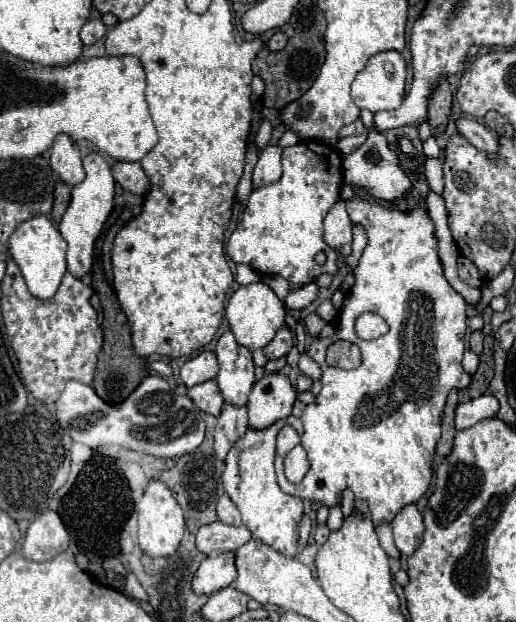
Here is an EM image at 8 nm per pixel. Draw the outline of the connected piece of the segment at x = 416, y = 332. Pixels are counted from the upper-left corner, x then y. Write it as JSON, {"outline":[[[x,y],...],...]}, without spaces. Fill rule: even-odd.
{"outline":[[[353,197],[351,201],[347,201],[347,213],[351,217],[353,223],[361,223],[365,229],[367,229],[367,235],[369,235],[369,243],[355,267],[355,287],[351,289],[349,297],[345,299],[345,307],[343,311],[339,313],[337,317],[337,335],[333,337],[327,337],[327,339],[317,339],[315,343],[311,343],[309,347],[309,355],[321,365],[321,371],[323,371],[323,377],[321,377],[321,383],[323,383],[323,389],[315,395],[315,403],[309,403],[301,415],[301,423],[305,427],[305,433],[303,437],[299,437],[295,433],[295,429],[291,429],[289,425],[283,427],[277,435],[276,443],[276,455],[275,455],[275,471],[277,481],[281,485],[281,489],[285,493],[295,493],[297,497],[301,499],[309,499],[309,501],[315,501],[315,503],[321,503],[325,507],[333,507],[337,503],[341,503],[341,495],[345,489],[351,489],[355,493],[355,499],[361,499],[367,503],[369,507],[369,513],[373,517],[373,523],[375,525],[381,525],[381,523],[391,523],[391,519],[405,507],[405,505],[411,505],[411,503],[417,503],[429,489],[431,485],[431,477],[433,477],[433,457],[435,457],[435,447],[437,447],[437,441],[441,437],[441,417],[443,417],[443,409],[445,409],[445,401],[447,401],[447,395],[451,389],[464,389],[471,383],[471,377],[463,371],[461,367],[461,357],[463,357],[463,351],[465,351],[465,321],[467,321],[467,315],[465,315],[465,299],[447,283],[447,279],[443,277],[443,267],[441,267],[441,261],[439,261],[439,255],[437,255],[437,237],[435,237],[435,227],[433,227],[433,221],[429,219],[427,211],[425,209],[415,209],[411,213],[399,213],[395,209],[389,209],[389,207],[381,207],[379,203],[375,201],[367,201],[367,199],[359,199],[359,197]],[[365,311],[375,311],[379,313],[387,325],[389,325],[389,333],[375,339],[375,341],[363,341],[355,335],[355,319],[365,313]],[[337,339],[343,339],[343,341],[351,341],[355,345],[361,345],[361,353],[363,353],[363,363],[359,369],[353,369],[353,371],[345,371],[345,369],[339,369],[339,367],[329,367],[325,363],[325,353],[327,353],[327,347],[331,343],[335,343]],[[403,371],[403,381],[397,379],[397,373]],[[297,443],[301,443],[305,449],[307,449],[307,457],[309,457],[309,471],[307,475],[303,477],[301,483],[289,483],[285,475],[283,475],[283,459],[291,451],[291,447],[295,447]]]}

